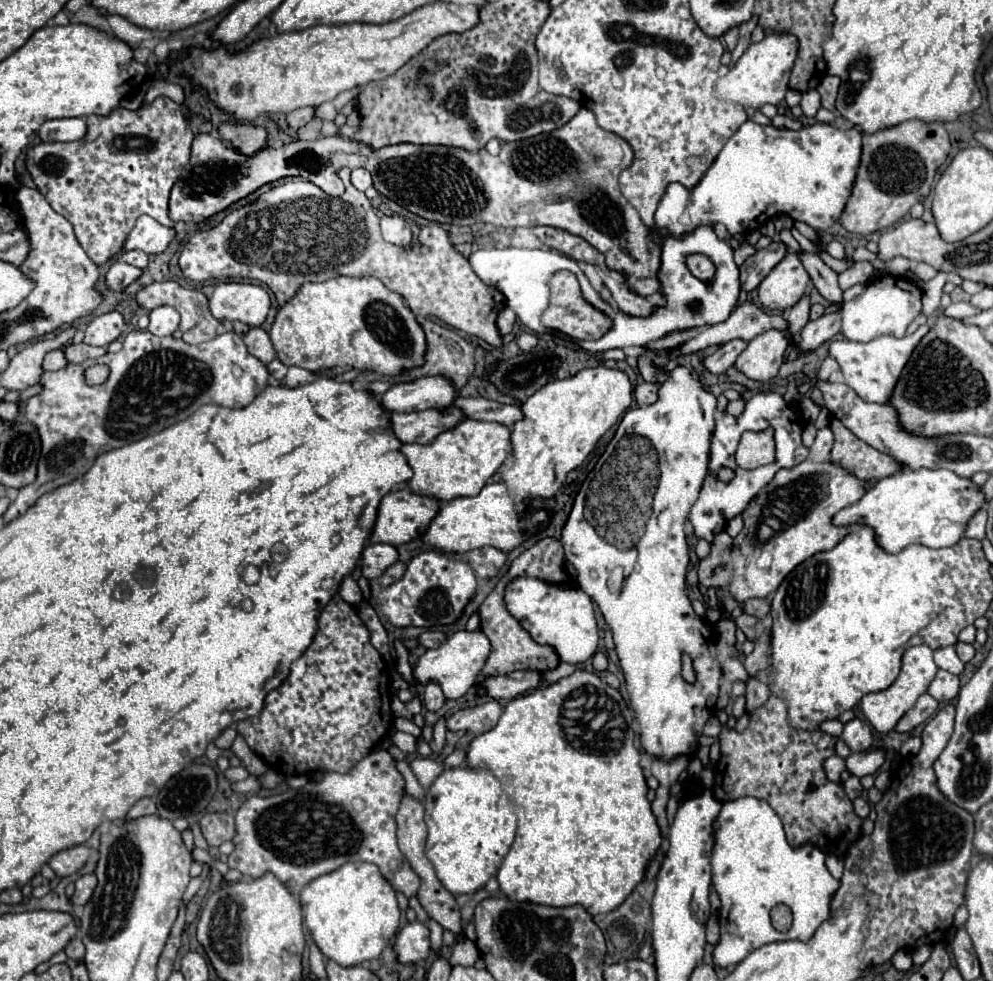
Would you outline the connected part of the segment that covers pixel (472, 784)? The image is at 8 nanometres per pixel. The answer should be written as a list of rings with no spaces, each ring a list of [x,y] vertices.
[[[445,768],[431,784],[425,796],[425,822],[429,828],[425,856],[431,860],[439,882],[453,896],[473,894],[497,874],[517,832],[517,816],[509,804],[501,780],[489,772]]]

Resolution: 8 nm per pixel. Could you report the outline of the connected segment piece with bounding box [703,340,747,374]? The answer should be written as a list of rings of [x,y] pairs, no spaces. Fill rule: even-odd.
[[[729,340],[727,344],[723,344],[715,354],[705,358],[705,368],[713,374],[721,374],[725,372],[729,366],[735,364],[735,360],[739,358],[739,354],[743,352],[743,348],[747,348],[745,340]]]

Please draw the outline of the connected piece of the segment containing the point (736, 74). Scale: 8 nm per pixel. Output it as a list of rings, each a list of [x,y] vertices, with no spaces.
[[[769,34],[759,44],[751,44],[743,56],[737,60],[733,68],[715,82],[713,96],[717,100],[735,102],[743,108],[755,108],[759,110],[765,104],[779,104],[785,98],[789,74],[793,68],[793,62],[797,58],[797,38],[791,34]]]

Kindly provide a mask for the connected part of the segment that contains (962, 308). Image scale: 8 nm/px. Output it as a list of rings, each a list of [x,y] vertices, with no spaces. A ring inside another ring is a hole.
[[[957,302],[957,304],[951,304],[949,308],[945,308],[943,310],[943,314],[945,316],[949,316],[949,318],[965,318],[965,316],[973,316],[977,310],[971,306],[971,304],[967,304],[967,302]]]

